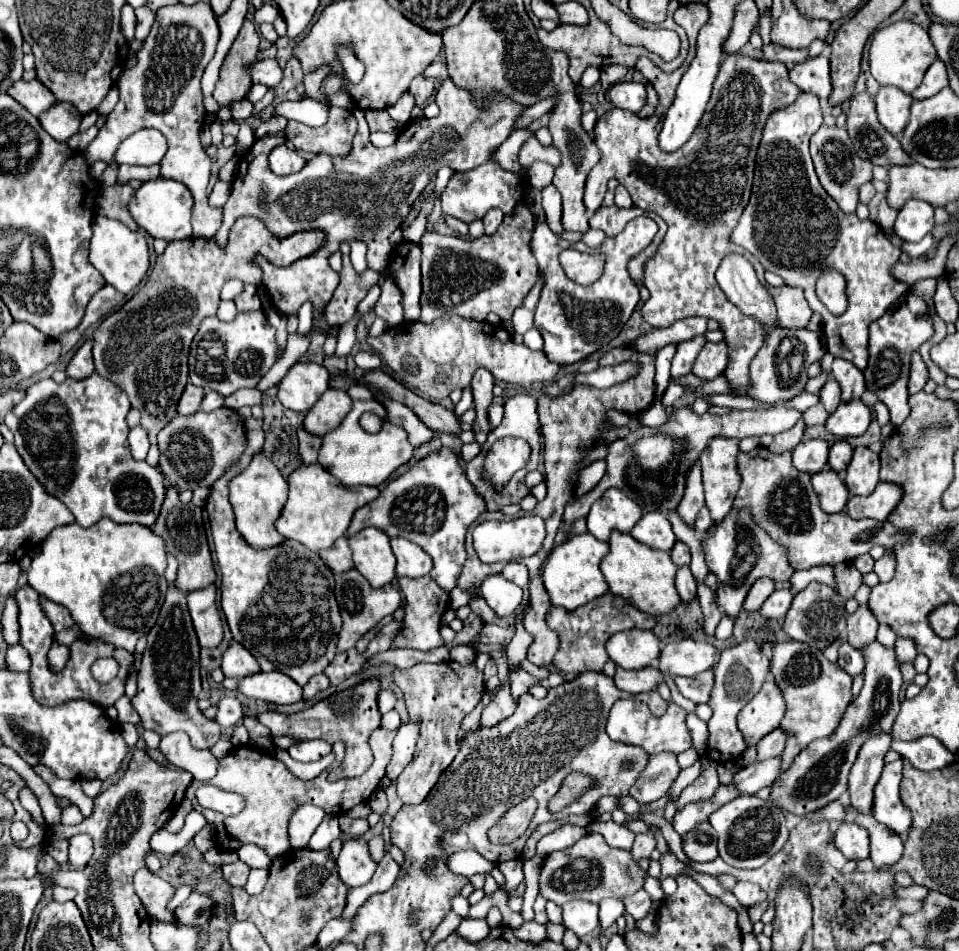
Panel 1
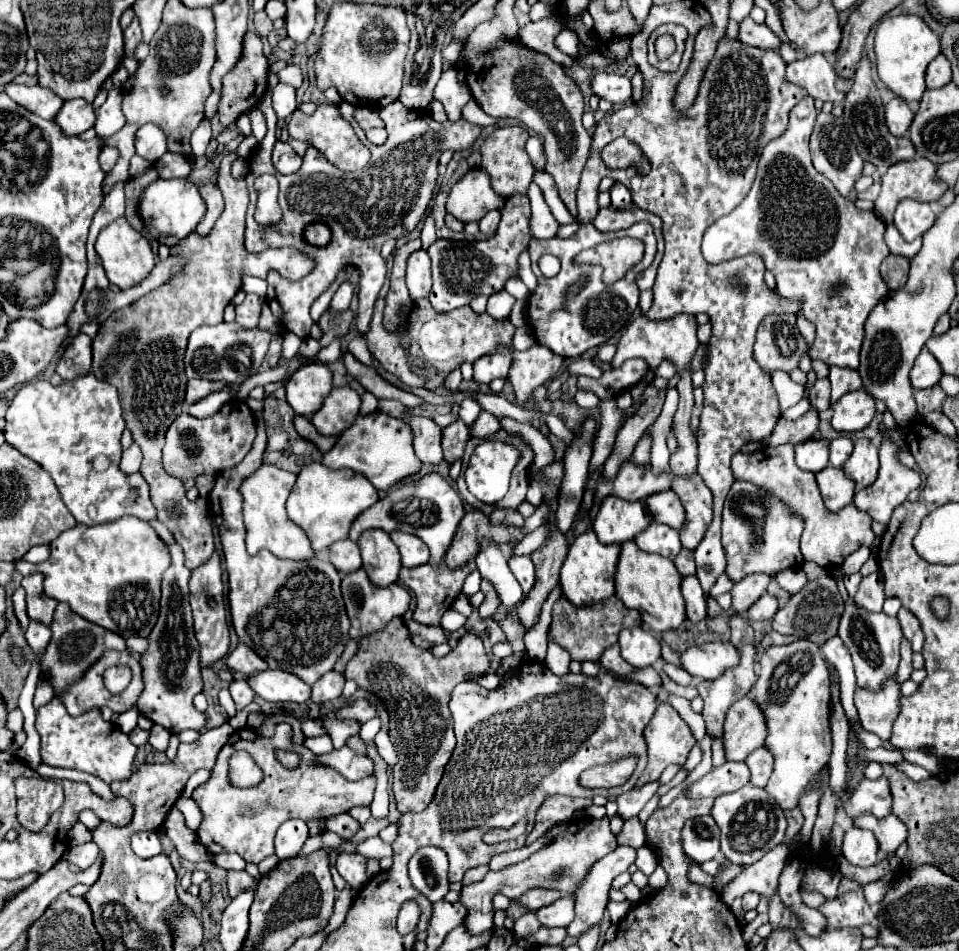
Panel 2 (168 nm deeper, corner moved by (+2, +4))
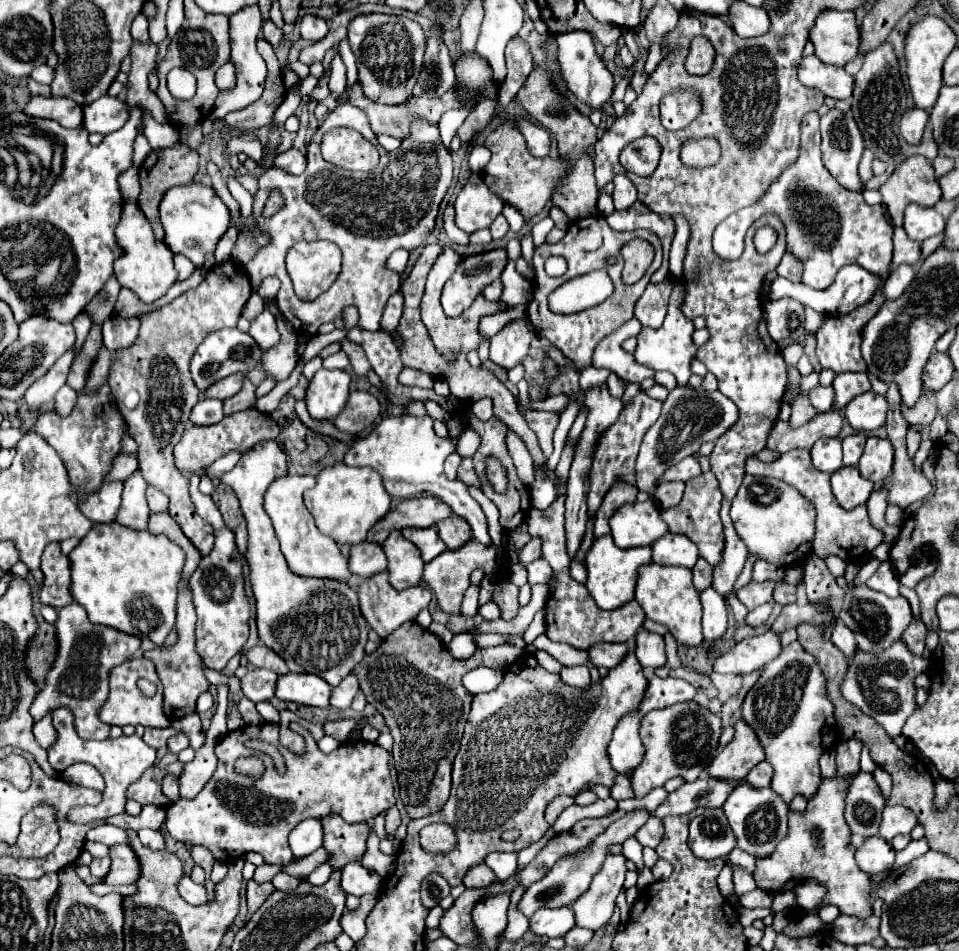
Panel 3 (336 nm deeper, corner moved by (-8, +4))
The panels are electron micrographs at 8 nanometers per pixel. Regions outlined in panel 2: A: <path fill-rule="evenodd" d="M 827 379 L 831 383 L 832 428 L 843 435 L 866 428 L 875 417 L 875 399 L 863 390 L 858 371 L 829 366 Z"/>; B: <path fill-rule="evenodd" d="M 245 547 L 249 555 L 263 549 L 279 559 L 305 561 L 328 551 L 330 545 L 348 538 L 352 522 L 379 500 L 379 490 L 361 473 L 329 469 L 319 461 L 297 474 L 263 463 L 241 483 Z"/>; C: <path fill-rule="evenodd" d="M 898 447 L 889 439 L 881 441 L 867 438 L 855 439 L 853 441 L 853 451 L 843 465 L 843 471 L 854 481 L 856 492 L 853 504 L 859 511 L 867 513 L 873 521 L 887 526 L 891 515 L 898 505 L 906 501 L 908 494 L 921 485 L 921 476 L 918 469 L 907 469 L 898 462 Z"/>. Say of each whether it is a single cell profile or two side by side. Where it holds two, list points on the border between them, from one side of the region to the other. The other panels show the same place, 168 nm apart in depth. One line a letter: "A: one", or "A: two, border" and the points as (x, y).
A: two, border (862, 389), (857, 388), (846, 392), (832, 403)
B: two, border (297, 474), (284, 506), (287, 516), (304, 532), (312, 550), (316, 554)
C: two, border (879, 443), (876, 478), (868, 486), (856, 489)

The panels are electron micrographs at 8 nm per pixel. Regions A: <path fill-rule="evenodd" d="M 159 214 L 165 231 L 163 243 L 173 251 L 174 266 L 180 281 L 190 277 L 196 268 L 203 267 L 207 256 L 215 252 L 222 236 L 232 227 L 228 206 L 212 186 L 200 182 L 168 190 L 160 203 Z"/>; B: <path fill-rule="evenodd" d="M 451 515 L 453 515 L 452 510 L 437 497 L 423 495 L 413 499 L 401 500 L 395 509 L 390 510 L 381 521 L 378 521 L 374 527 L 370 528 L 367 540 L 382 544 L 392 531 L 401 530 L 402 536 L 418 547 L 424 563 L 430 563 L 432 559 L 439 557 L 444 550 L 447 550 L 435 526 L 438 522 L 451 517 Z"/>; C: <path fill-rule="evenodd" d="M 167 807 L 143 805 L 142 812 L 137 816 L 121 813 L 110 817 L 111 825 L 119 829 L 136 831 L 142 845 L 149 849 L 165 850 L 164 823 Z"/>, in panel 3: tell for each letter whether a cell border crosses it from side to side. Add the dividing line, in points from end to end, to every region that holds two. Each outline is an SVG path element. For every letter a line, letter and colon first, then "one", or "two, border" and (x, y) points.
A: two, border (173, 253), (178, 252), (182, 254), (196, 267)
B: two, border (434, 526), (410, 526), (401, 530)
C: two, border (163, 831), (141, 828), (137, 832)

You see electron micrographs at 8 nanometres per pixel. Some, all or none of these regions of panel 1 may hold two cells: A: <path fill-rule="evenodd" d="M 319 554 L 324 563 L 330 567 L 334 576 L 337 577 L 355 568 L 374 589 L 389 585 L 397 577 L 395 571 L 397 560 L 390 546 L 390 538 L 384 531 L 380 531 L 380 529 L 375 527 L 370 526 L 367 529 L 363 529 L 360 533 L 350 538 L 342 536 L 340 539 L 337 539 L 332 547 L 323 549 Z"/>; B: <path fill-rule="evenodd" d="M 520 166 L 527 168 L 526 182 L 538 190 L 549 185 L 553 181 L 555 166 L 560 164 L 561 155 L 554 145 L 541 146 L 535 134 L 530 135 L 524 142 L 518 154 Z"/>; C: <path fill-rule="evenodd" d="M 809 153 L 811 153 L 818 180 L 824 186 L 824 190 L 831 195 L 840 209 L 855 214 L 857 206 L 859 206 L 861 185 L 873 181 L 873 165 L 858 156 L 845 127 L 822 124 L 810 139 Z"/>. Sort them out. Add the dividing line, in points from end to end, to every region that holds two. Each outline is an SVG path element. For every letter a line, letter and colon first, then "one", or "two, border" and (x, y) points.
A: two, border (349, 538), (347, 543), (352, 553), (354, 567)
B: two, border (554, 166), (546, 160), (538, 159), (527, 168)
C: one

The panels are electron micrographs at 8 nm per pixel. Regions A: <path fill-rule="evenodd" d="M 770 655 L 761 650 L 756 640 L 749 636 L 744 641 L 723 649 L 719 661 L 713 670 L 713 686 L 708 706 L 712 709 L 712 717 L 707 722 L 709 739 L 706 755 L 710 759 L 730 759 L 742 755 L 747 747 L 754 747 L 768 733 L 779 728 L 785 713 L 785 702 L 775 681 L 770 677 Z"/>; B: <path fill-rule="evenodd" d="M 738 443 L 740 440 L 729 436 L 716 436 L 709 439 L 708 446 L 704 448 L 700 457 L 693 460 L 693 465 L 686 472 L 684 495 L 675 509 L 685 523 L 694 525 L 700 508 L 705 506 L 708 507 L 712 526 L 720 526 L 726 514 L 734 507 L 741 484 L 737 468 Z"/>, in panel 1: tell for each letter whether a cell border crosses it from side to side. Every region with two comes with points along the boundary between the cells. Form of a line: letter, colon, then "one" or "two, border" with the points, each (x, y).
A: two, border (769, 676), (736, 716), (736, 727), (747, 746)
B: two, border (699, 458), (702, 482), (705, 505)

